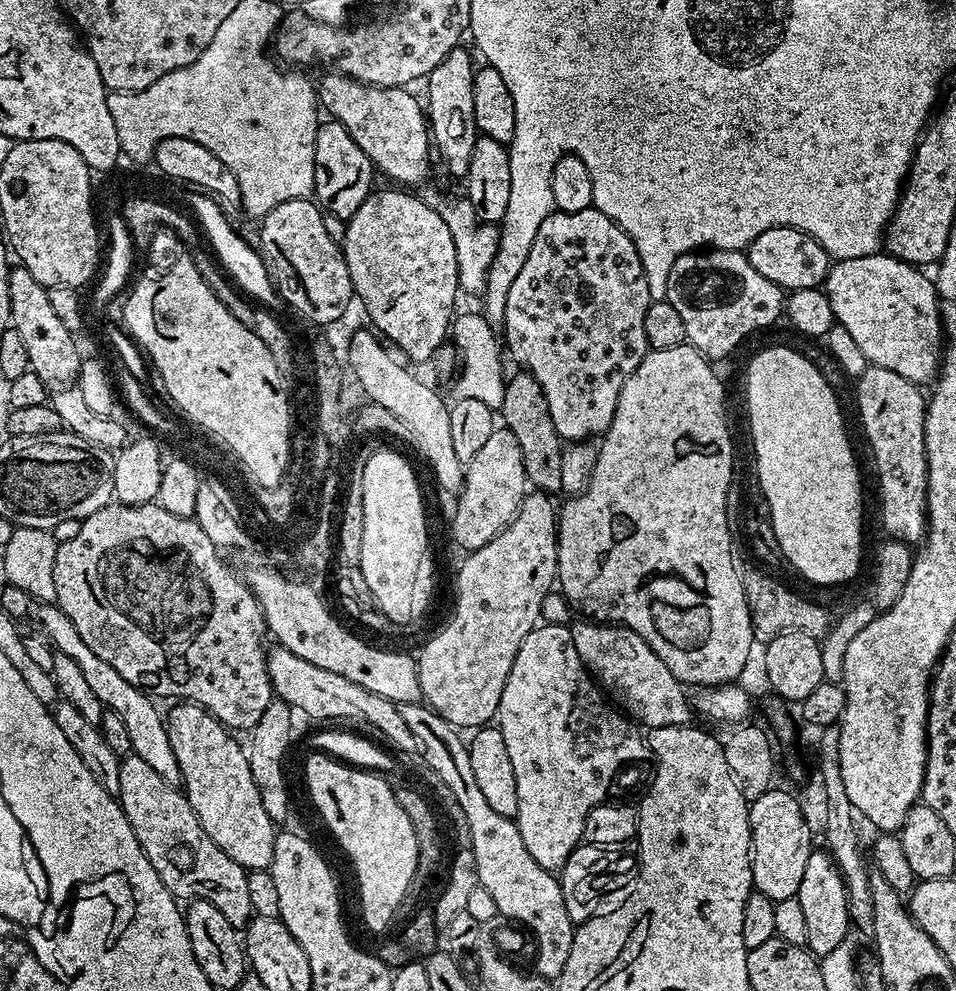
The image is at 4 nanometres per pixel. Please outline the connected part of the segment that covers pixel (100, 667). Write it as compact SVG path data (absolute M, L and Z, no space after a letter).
M40 602L35 607L36 620L41 628L39 631L46 637L48 643L56 652L66 654L66 658L74 658L74 662L78 662L78 667L82 669L86 683L94 689L98 702L103 704L107 711L116 712L118 718L122 718L126 734L130 734L130 746L135 756L142 758L142 762L149 764L168 784L179 785L181 779L178 758L174 758L174 749L170 746L168 737L168 726L162 712L160 716L159 710L156 709L157 701L138 686L130 686L130 682L126 682L126 678L122 678L122 674L118 674L114 666L102 662L102 658L98 658L98 654L94 654L94 650L90 650L90 646L82 642L78 630L74 630L74 622L70 622L70 618L66 618L64 611L57 608L55 603Z

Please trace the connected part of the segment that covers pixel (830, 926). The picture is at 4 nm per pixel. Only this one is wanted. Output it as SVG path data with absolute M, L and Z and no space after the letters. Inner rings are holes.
M813 850L810 854L810 859L806 861L806 870L802 873L802 886L798 886L795 897L798 902L802 902L802 910L806 917L806 938L808 939L806 947L813 956L823 958L826 954L830 954L830 950L842 946L842 942L849 939L850 921L846 886L844 879L840 876L840 871L836 869L836 863L832 861L831 855L827 851Z

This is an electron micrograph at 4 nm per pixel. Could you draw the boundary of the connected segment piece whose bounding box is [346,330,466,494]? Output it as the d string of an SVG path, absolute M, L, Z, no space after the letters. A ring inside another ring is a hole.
M367 331L368 332L356 332L353 334L352 341L350 341L348 344L348 362L346 358L347 367L352 367L352 372L354 375L356 375L352 376L354 377L355 383L358 385L359 391L361 393L362 391L364 391L365 394L368 395L367 399L371 401L371 403L377 404L378 406L386 406L386 410L390 410L390 414L395 414L395 416L397 416L397 418L401 420L405 433L407 433L409 437L412 435L413 438L416 439L416 444L418 447L420 447L420 452L422 455L424 455L424 460L426 463L428 463L428 468L430 471L432 471L432 476L434 479L436 479L437 486L440 487L441 490L444 492L452 492L451 494L459 493L460 487L464 485L464 469L466 467L466 464L465 461L462 461L458 458L458 453L454 450L454 441L452 436L450 435L450 414L448 413L450 407L449 401L447 399L444 401L443 398L440 397L439 394L436 393L435 390L432 389L426 381L419 380L419 378L416 377L415 374L407 368L407 366L409 367L407 363L404 363L405 365L399 364L399 362L396 361L395 358L387 352L387 350L389 351L389 349L386 347L385 341L381 339L381 337L377 335L375 331Z

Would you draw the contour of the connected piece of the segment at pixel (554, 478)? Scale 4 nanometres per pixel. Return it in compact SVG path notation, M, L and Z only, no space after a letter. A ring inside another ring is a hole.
M516 370L513 376L511 373L507 377L498 416L503 427L508 428L510 434L514 434L518 447L522 450L525 481L533 489L545 494L559 493L562 486L562 454L566 444L554 430L554 418L550 418L546 396L542 394L542 388L531 374Z

